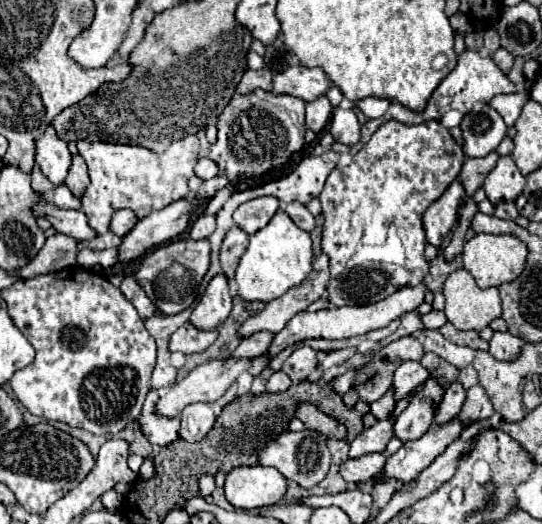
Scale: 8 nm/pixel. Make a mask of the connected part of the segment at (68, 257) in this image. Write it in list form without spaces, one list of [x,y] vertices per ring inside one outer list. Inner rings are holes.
[[[54,234],[46,238],[44,248],[38,252],[38,256],[18,274],[22,278],[34,278],[48,272],[58,272],[64,268],[70,268],[76,264],[76,240],[66,234]]]

